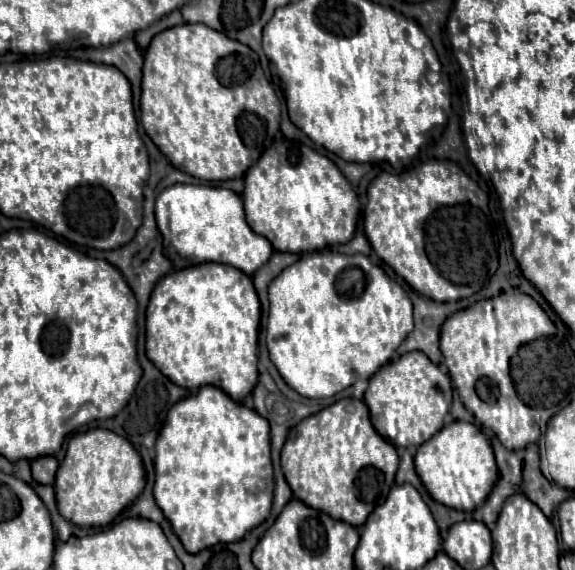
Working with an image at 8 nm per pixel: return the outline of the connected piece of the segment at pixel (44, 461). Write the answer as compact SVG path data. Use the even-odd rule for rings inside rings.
M37 457L31 461L33 479L41 485L53 485L55 473L57 473L57 461L55 457Z

